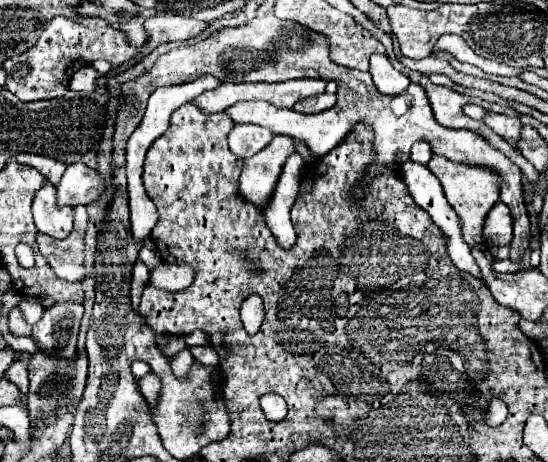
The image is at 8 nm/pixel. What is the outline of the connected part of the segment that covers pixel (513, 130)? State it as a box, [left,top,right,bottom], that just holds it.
[482,112,520,144]

